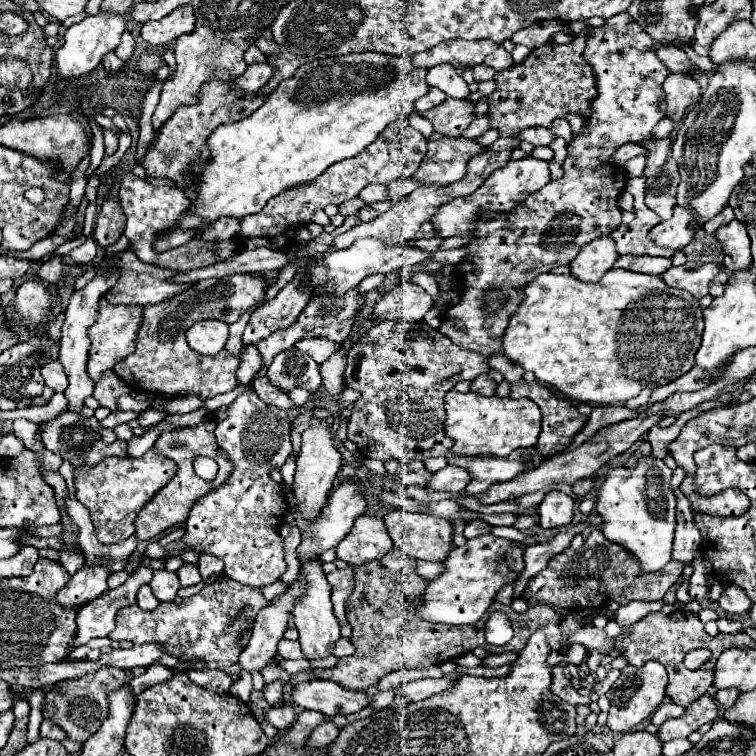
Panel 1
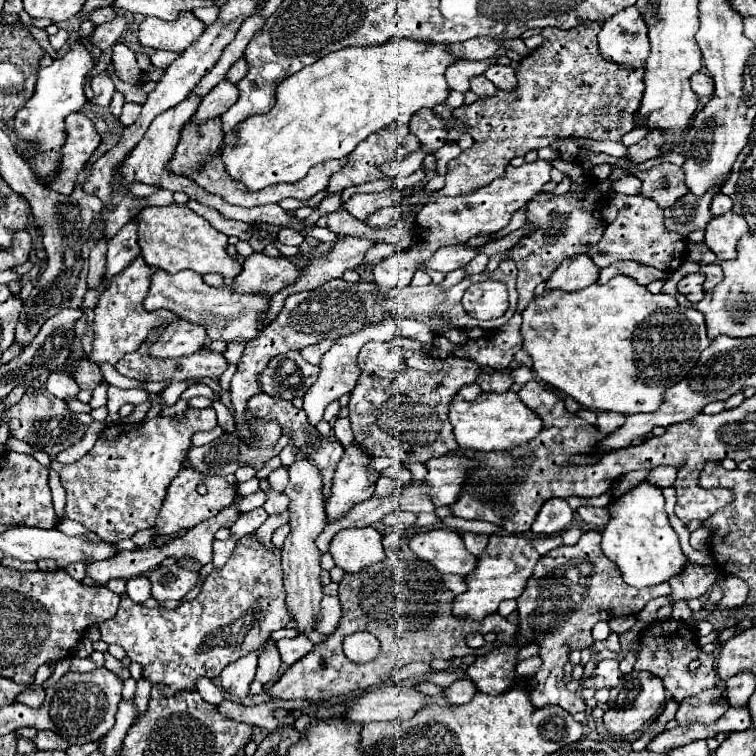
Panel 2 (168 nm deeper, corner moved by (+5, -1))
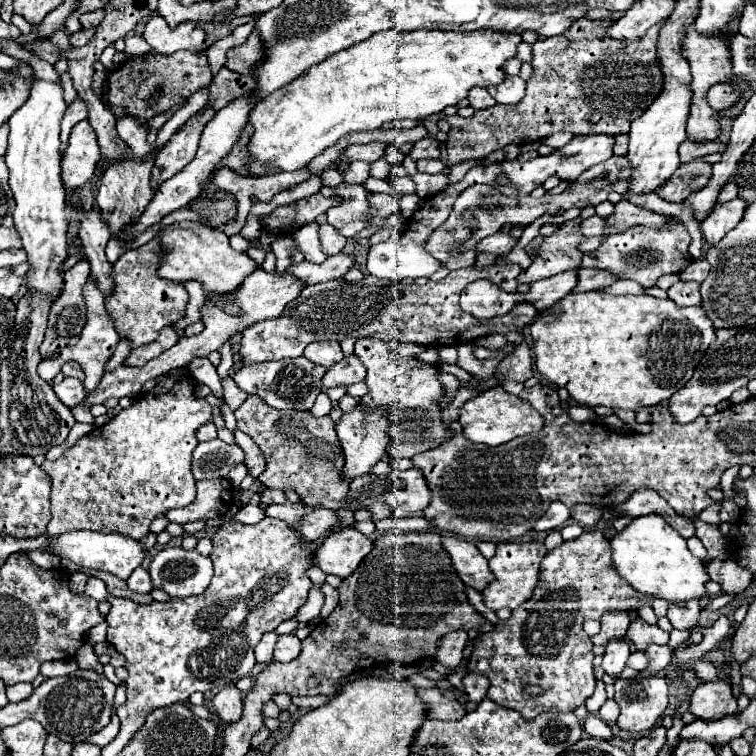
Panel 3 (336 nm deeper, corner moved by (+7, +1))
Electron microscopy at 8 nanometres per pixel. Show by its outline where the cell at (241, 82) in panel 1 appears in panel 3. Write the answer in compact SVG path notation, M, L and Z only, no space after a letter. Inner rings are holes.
M201 110L199 114L191 116L191 122L183 124L171 140L163 146L163 150L157 154L153 170L151 170L151 186L157 190L165 180L181 172L193 158L199 146L199 136L205 128L205 124L215 116L215 110Z

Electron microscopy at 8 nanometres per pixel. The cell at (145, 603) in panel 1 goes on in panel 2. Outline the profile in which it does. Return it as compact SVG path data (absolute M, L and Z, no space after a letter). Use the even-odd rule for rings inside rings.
M135 576L135 578L127 580L127 596L137 604L143 604L145 600L149 600L151 598L149 578L147 576Z

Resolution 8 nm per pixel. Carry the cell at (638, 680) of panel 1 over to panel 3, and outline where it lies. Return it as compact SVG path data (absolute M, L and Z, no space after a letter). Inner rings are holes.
M661 676L617 680L615 702L621 708L617 726L627 732L647 732L663 716L667 700L667 682Z

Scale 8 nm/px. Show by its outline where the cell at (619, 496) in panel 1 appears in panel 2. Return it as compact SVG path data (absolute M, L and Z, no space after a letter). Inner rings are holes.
M643 480L635 488L613 498L607 508L611 518L603 530L601 548L619 566L621 576L629 586L653 586L669 580L673 574L679 574L683 570L687 558L681 552L679 538L663 510L661 488Z

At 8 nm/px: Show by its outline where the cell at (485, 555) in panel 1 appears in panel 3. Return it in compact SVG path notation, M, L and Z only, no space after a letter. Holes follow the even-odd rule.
M507 542L507 544L497 544L497 554L489 560L489 568L495 574L495 580L487 586L483 592L485 606L491 610L499 610L503 606L515 610L521 602L529 600L537 580L539 580L539 570L541 570L541 560L545 558L549 550L541 542L531 542L531 544L517 544L517 542Z

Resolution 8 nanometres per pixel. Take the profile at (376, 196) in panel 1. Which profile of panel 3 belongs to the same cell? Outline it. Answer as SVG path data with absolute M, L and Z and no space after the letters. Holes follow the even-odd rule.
M341 184L337 186L337 194L341 194L343 202L341 206L333 206L331 210L327 210L327 222L345 238L353 238L367 224L365 216L369 212L367 204L369 192L357 184L355 186Z

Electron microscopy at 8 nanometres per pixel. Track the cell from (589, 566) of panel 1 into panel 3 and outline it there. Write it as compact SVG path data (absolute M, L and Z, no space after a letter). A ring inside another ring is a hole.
M583 532L577 540L563 542L559 548L551 550L545 556L537 590L533 592L533 598L529 598L529 602L523 602L517 610L513 610L509 620L497 622L491 632L475 636L467 668L469 672L479 672L491 680L491 688L487 694L489 700L517 710L525 720L533 720L537 714L543 712L573 712L577 706L585 704L585 700L593 694L597 682L593 676L593 644L583 630L583 620L603 616L607 610L629 612L635 610L637 604L643 600L651 602L653 598L637 594L629 582L625 582L615 572L609 540L605 540L601 532ZM525 684L537 684L545 688L545 694L531 696L523 690Z

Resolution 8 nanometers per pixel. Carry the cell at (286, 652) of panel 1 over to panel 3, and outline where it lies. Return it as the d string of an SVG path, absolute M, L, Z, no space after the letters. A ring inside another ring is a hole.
M287 634L287 636L279 636L279 642L275 646L273 658L277 662L291 662L291 660L295 660L299 656L299 652L301 652L299 638L293 636L293 634Z

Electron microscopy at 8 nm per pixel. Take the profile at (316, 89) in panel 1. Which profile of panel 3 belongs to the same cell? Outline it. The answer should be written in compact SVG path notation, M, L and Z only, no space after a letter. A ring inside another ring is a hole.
M425 28L413 32L377 32L373 34L373 38L367 38L365 42L351 46L349 50L331 54L329 58L301 74L301 78L291 80L253 106L249 122L253 124L255 134L249 142L249 152L253 156L253 160L249 162L249 170L257 176L263 176L267 168L273 168L277 172L301 170L317 154L337 144L337 140L349 132L377 130L385 122L397 118L419 120L431 114L441 114L447 106L455 106L461 98L465 98L471 88L489 88L499 84L505 78L503 66L509 58L515 58L519 42L519 34L495 32L489 28L477 32L445 32Z

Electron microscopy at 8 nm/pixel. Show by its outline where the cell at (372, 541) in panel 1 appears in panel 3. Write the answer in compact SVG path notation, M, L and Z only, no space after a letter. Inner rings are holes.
M345 528L331 534L327 542L323 542L323 546L315 554L315 560L325 574L347 578L371 552L371 548L373 542L367 536L363 536L355 528Z

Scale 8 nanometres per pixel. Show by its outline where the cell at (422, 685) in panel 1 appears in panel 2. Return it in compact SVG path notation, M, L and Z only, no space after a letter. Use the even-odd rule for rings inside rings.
M455 680L451 686L445 688L443 696L449 704L465 704L477 692L477 686L471 680Z

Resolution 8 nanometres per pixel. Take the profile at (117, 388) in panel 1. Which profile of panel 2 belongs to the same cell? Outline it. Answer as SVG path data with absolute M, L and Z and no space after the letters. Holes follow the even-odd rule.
M83 360L83 364L79 364L79 376L75 376L75 382L81 390L95 390L103 382L103 374L97 364Z

